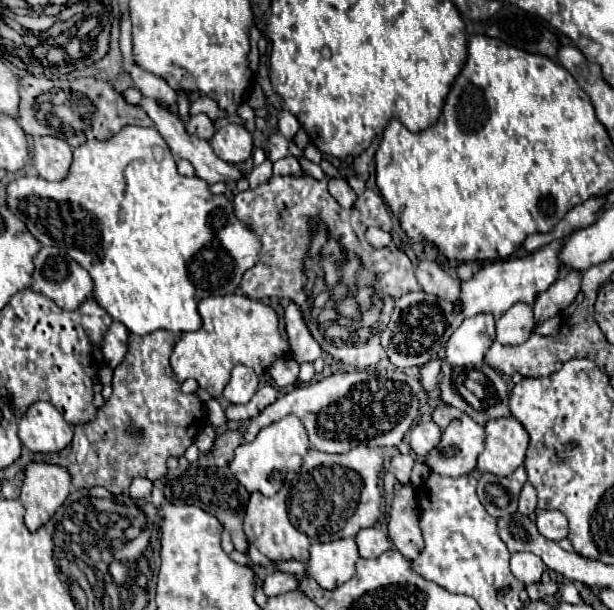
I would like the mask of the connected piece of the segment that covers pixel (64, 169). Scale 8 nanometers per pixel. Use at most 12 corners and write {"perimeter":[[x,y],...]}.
{"perimeter":[[57,136],[37,138],[33,162],[41,178],[67,178],[71,146]]}

